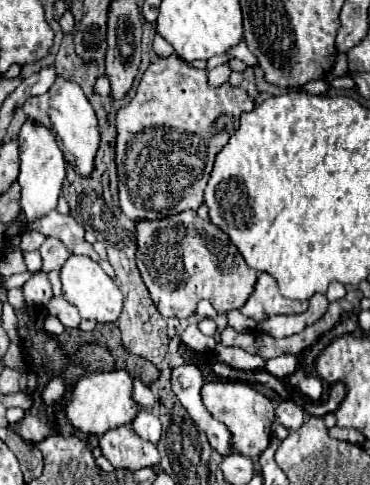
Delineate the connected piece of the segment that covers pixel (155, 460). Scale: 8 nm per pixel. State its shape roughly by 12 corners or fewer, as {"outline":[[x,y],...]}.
{"outline":[[129,425],[99,439],[103,455],[117,469],[157,467],[157,447]]}

